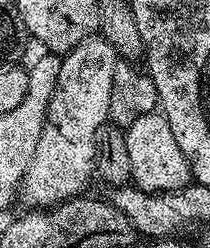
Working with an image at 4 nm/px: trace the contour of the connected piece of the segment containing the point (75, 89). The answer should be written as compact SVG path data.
M92 37L66 52L62 60L61 73L57 73L57 89L53 89L45 125L41 129L41 141L37 141L33 161L29 161L29 169L21 184L21 199L31 209L55 207L67 199L76 198L82 192L79 190L93 179L97 133L109 119L109 93L113 93L113 69L117 62L113 45L109 45L105 38Z

